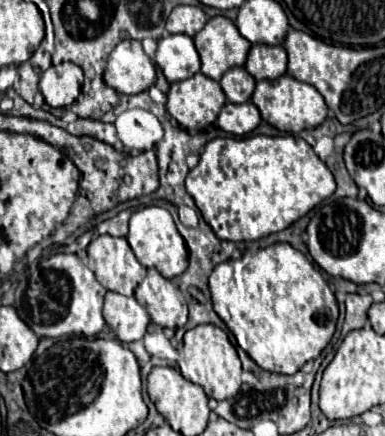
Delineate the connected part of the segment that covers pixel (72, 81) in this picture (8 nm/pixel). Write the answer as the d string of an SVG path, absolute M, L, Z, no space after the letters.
M73 62L51 66L39 82L39 90L51 108L67 108L79 96L83 84L83 70Z

